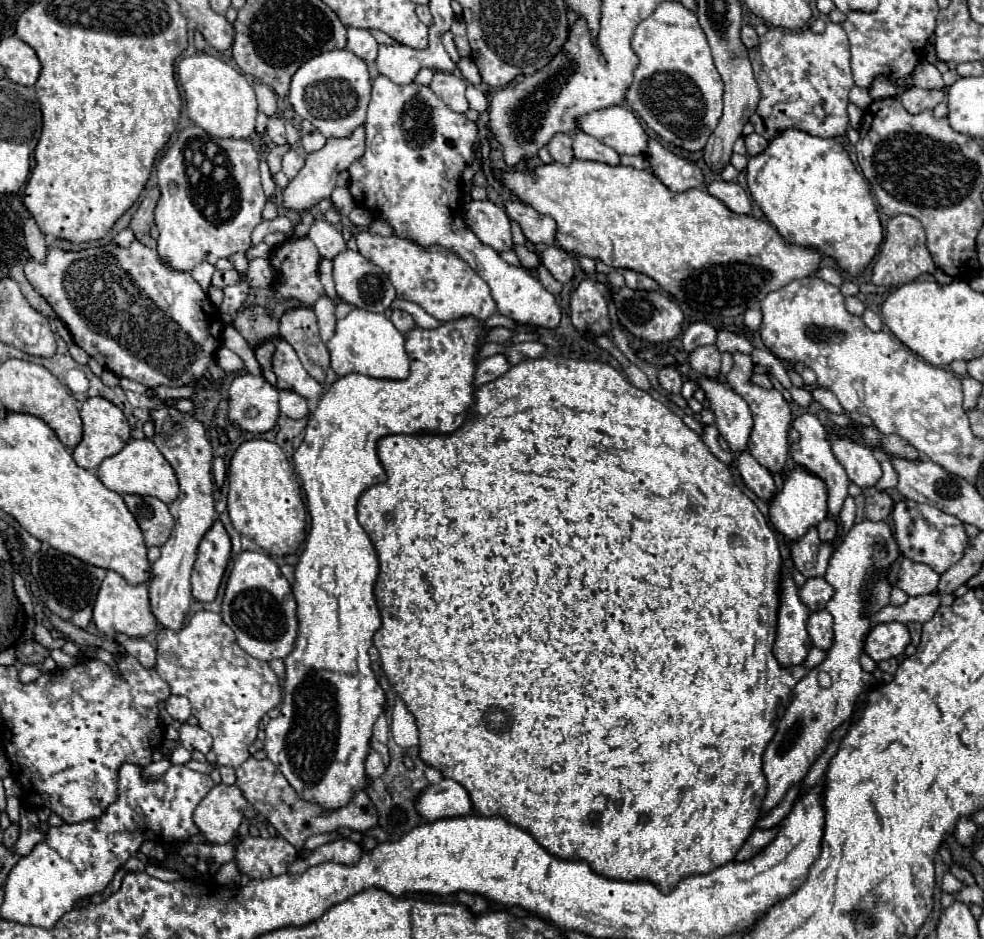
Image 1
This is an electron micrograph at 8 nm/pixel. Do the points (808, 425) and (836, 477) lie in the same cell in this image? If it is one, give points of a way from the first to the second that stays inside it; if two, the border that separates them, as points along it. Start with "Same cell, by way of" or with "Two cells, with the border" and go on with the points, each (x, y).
Same cell, by way of (819, 452)

